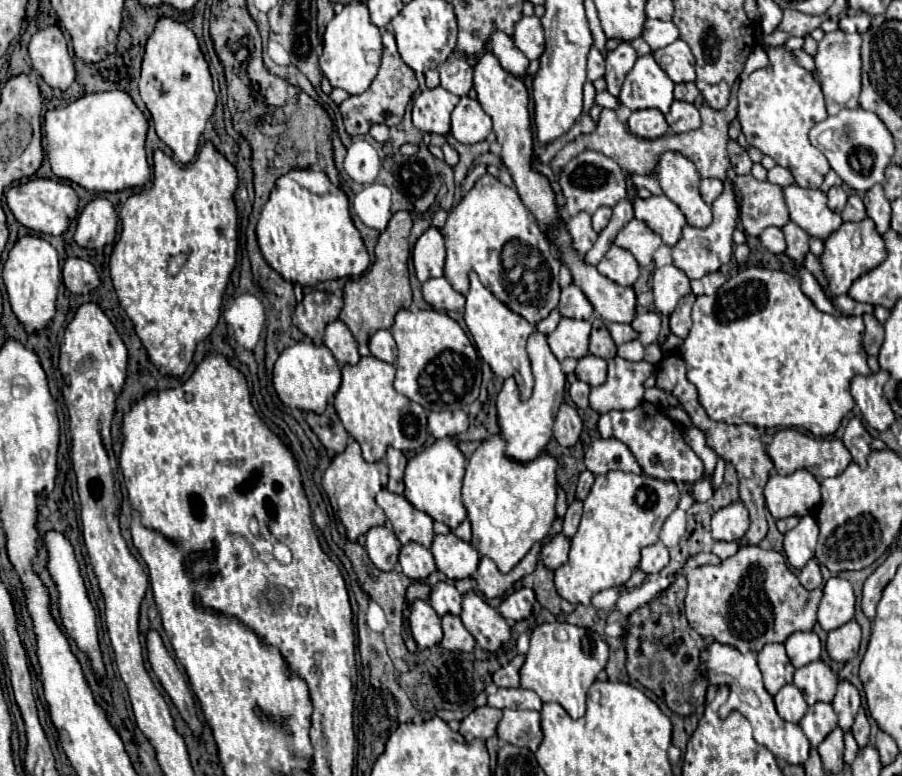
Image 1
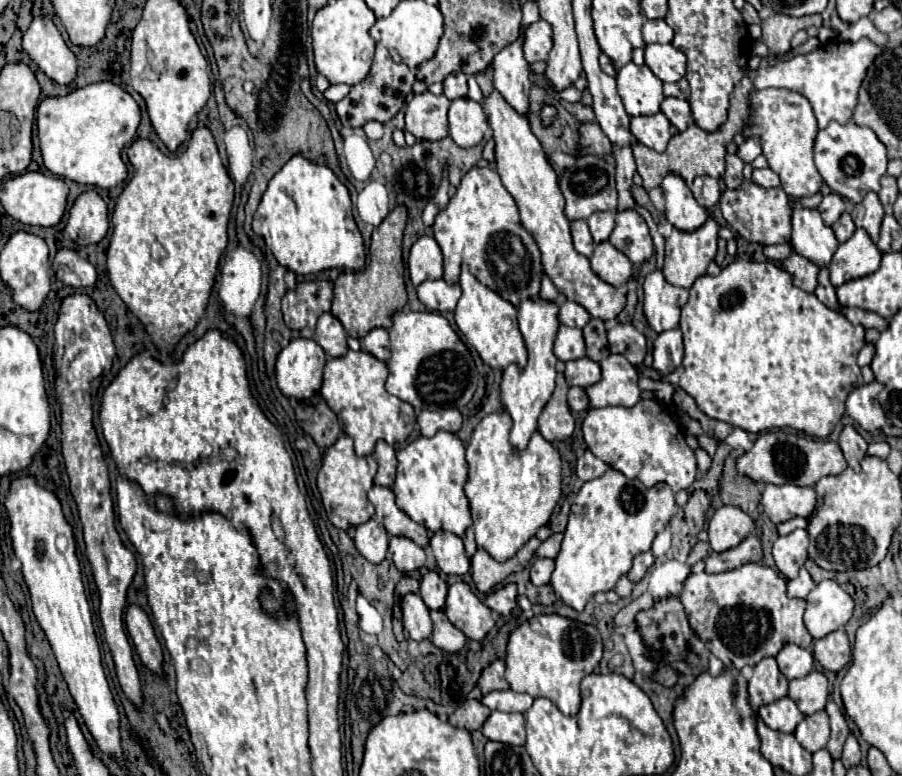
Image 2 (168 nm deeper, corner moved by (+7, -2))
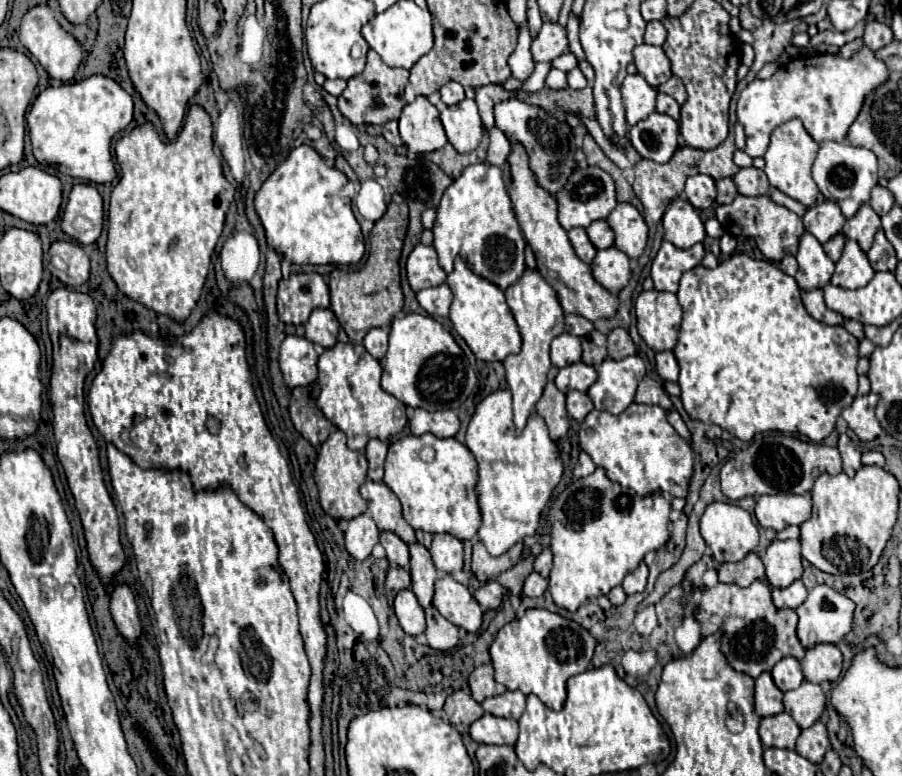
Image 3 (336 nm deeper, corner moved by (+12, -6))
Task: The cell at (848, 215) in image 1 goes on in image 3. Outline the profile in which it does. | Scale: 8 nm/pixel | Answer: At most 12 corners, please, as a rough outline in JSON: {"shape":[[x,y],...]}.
{"shape":[[844,234],[832,236],[824,250],[836,262],[844,248]]}

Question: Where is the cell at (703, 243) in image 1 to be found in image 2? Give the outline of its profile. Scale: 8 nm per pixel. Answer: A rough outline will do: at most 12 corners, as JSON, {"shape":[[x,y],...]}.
{"shape":[[719,224],[673,230],[665,280],[691,288],[717,254]]}

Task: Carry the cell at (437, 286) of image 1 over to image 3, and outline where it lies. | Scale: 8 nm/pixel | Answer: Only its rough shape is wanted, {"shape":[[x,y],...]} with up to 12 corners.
{"shape":[[448,284],[424,288],[416,300],[430,316],[448,316]]}

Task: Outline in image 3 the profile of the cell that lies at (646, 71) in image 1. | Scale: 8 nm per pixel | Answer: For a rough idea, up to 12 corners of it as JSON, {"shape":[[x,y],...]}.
{"shape":[[640,74],[622,82],[626,122],[648,118],[656,108],[656,88]]}

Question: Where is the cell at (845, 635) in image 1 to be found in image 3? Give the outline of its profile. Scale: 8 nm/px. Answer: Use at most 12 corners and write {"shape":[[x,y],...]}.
{"shape":[[834,644],[808,648],[802,660],[806,680],[834,682],[842,652]]}

